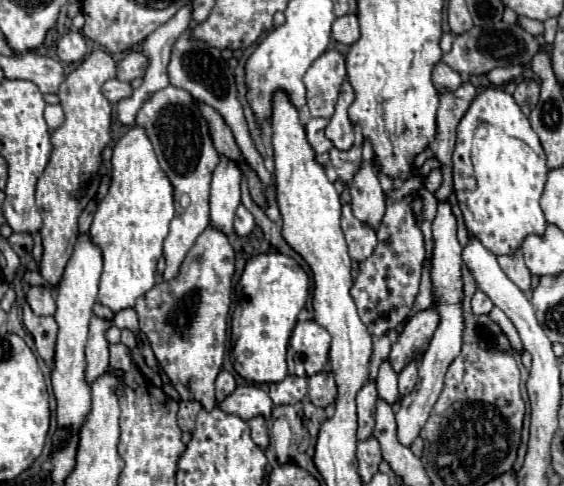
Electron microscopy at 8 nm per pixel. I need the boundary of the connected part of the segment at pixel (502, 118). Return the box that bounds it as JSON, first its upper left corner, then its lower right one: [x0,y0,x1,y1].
[453,87,547,255]

